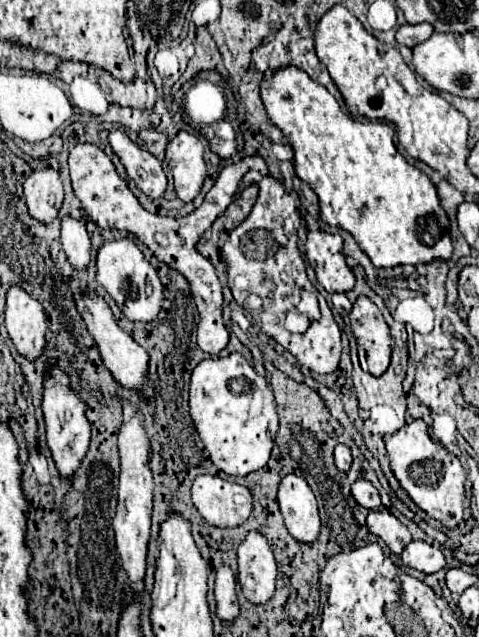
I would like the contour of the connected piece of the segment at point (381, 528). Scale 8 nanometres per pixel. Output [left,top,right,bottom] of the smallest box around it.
[368,510,412,554]

